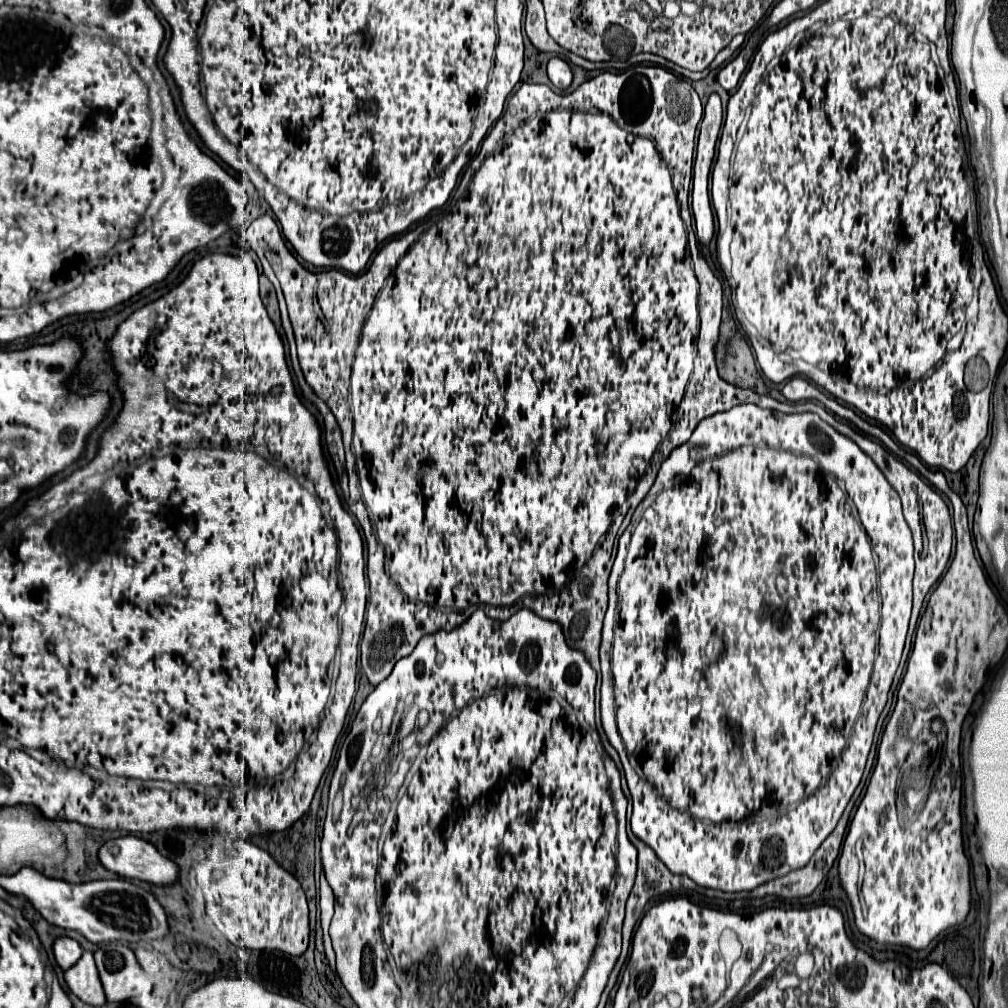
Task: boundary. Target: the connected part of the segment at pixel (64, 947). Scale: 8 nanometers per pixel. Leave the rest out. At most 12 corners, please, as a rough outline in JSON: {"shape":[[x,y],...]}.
{"shape":[[59,937],[53,943],[57,965],[67,971],[83,949],[75,939]]}

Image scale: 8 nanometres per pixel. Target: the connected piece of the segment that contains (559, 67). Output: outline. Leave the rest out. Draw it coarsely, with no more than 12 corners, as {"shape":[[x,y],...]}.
{"shape":[[549,59],[547,75],[557,89],[573,79],[567,61]]}

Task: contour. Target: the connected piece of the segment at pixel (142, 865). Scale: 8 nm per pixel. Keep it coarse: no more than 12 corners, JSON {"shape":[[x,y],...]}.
{"shape":[[133,835],[107,841],[99,861],[111,873],[169,885],[177,865]]}

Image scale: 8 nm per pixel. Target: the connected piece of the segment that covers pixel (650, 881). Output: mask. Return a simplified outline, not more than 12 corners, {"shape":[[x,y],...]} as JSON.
{"shape":[[641,839],[639,867],[626,902],[622,951],[601,995],[607,1001],[629,955],[635,925],[655,895],[697,889],[671,875]]}

